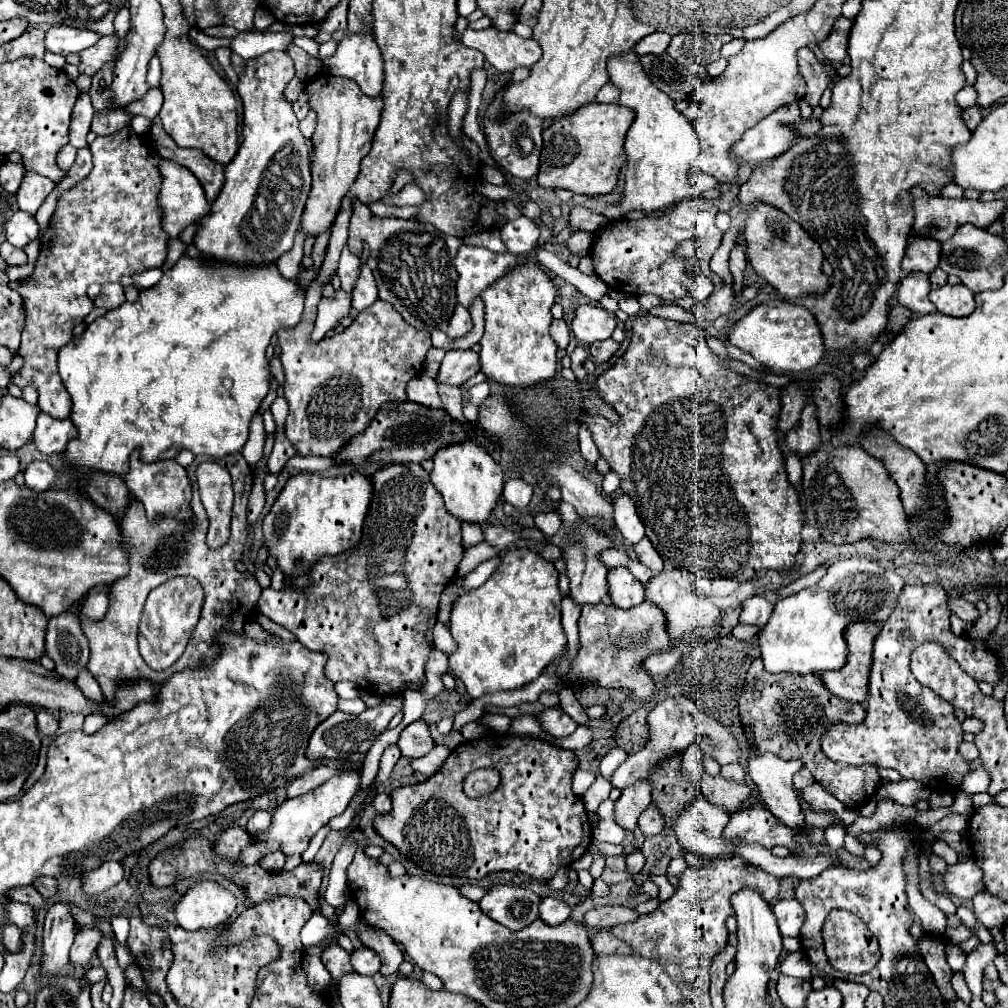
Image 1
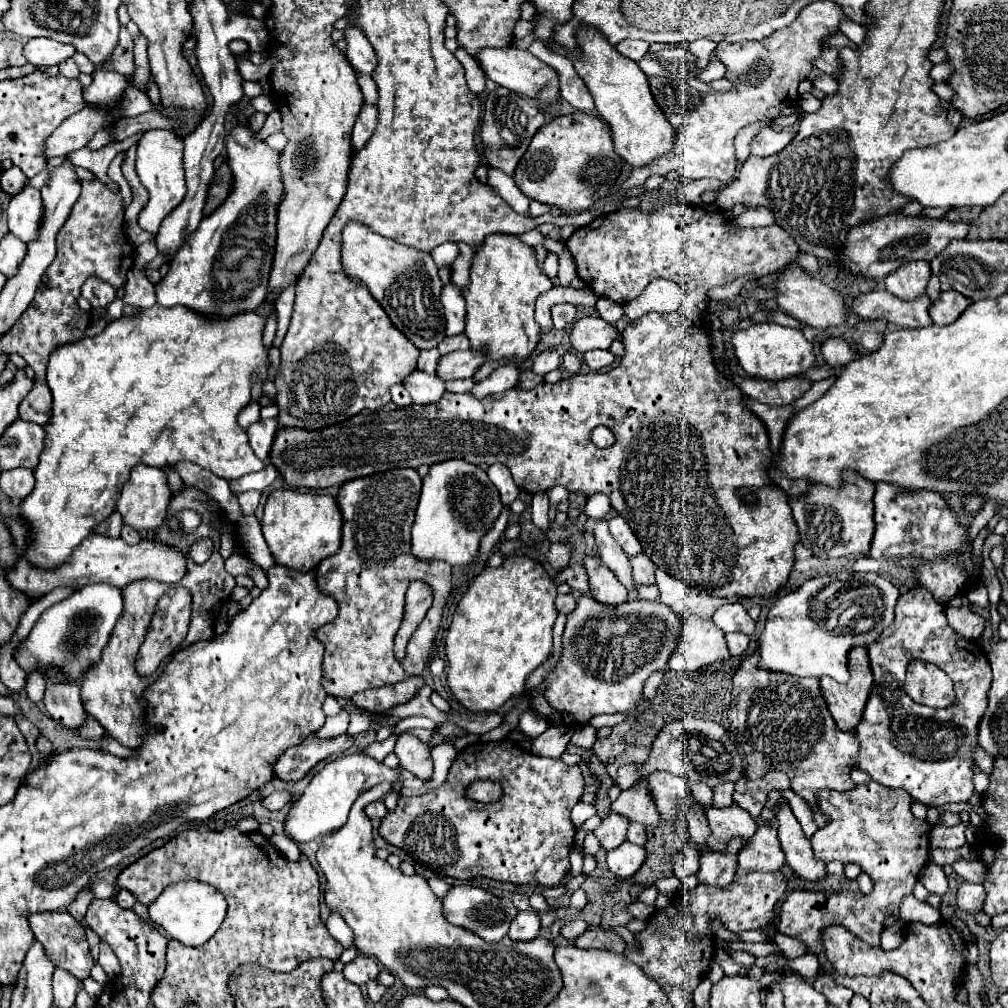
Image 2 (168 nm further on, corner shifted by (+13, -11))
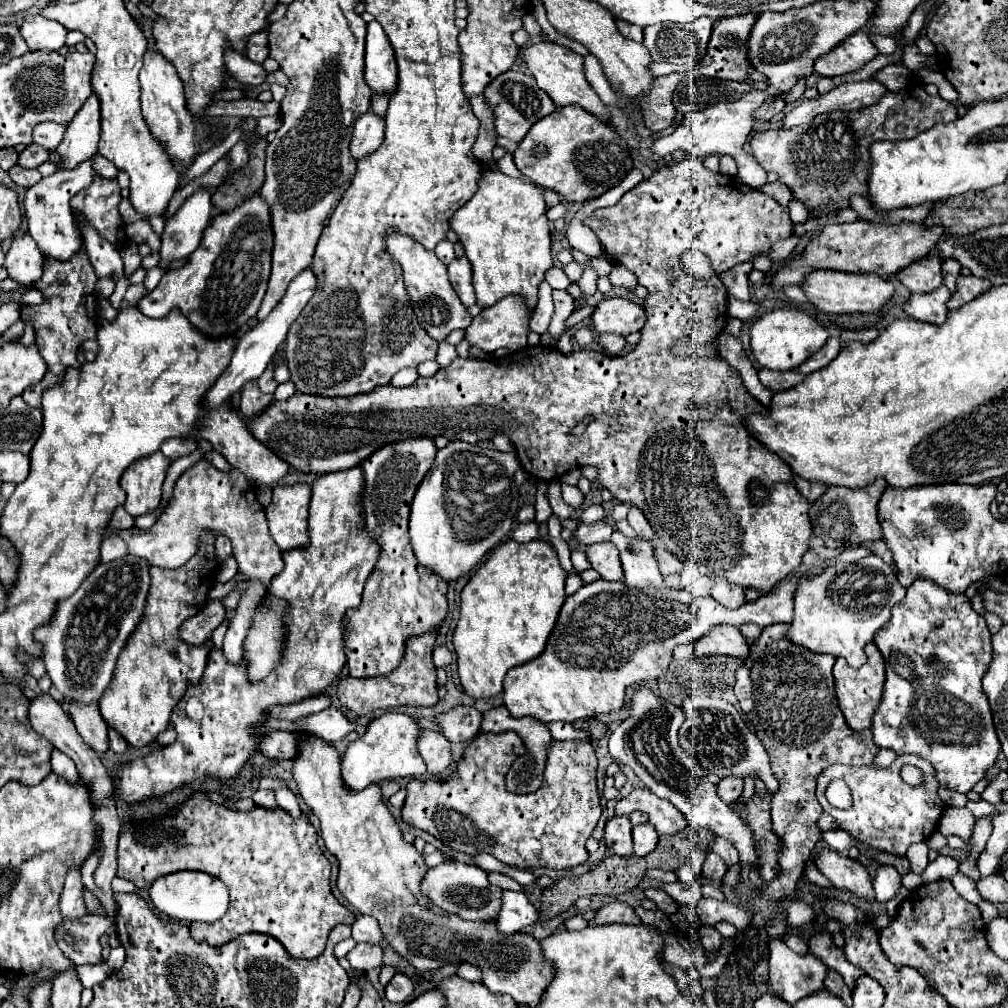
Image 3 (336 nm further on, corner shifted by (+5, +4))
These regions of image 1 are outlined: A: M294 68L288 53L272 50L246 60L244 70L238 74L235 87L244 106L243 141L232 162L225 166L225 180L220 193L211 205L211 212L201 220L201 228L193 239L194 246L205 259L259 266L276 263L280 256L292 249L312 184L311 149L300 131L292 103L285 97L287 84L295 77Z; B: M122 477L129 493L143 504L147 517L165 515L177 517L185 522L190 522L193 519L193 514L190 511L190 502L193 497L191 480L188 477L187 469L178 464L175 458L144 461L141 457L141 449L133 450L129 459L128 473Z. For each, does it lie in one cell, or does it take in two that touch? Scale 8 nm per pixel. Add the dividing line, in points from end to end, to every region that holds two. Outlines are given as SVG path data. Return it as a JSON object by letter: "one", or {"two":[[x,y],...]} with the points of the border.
{"A":"one","B":"one"}

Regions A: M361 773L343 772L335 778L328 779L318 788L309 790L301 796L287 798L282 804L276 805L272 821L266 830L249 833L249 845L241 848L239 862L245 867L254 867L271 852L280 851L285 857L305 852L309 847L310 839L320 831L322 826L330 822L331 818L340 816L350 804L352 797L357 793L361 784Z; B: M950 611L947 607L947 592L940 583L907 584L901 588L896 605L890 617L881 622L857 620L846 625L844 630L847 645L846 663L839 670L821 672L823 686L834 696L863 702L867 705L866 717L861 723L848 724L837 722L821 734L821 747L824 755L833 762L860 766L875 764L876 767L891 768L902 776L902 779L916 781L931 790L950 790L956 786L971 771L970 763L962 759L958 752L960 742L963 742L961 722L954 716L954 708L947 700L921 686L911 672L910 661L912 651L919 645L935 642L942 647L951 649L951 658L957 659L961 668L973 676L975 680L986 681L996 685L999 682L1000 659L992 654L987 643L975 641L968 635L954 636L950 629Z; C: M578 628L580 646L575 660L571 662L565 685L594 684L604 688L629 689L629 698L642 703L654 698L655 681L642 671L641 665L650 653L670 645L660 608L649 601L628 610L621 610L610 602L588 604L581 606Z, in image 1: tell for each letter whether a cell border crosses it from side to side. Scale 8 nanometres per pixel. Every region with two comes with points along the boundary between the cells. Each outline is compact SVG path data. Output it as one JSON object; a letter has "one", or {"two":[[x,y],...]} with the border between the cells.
{"A":"one","B":{"two":[[883,623],[873,640],[871,664],[866,680],[867,695],[864,700],[865,702]]},"C":"one"}

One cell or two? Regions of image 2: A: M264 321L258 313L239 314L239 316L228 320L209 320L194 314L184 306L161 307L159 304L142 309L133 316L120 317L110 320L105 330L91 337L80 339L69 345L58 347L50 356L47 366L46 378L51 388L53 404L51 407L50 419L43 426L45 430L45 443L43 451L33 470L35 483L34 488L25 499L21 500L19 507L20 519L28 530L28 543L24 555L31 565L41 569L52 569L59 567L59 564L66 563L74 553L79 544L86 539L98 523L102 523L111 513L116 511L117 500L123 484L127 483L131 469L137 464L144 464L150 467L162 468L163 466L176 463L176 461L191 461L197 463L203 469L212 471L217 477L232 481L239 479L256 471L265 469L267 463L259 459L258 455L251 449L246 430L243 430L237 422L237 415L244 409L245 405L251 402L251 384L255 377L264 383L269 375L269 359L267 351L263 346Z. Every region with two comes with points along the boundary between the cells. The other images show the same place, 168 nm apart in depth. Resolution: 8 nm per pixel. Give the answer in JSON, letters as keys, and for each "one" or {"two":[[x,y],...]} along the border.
{"A":"one"}

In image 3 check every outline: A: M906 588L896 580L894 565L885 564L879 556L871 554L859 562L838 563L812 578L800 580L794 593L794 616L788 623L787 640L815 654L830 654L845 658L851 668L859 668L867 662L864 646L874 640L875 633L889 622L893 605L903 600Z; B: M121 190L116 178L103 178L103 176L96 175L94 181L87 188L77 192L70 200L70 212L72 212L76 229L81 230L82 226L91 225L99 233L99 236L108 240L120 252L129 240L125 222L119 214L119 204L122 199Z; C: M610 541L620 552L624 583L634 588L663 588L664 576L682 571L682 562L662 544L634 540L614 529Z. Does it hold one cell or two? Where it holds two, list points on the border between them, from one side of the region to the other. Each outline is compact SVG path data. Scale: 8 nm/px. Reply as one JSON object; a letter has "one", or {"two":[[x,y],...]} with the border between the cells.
{"A":"one","B":"one","C":{"two":[[655,544],[653,556],[658,570],[663,576]]}}

